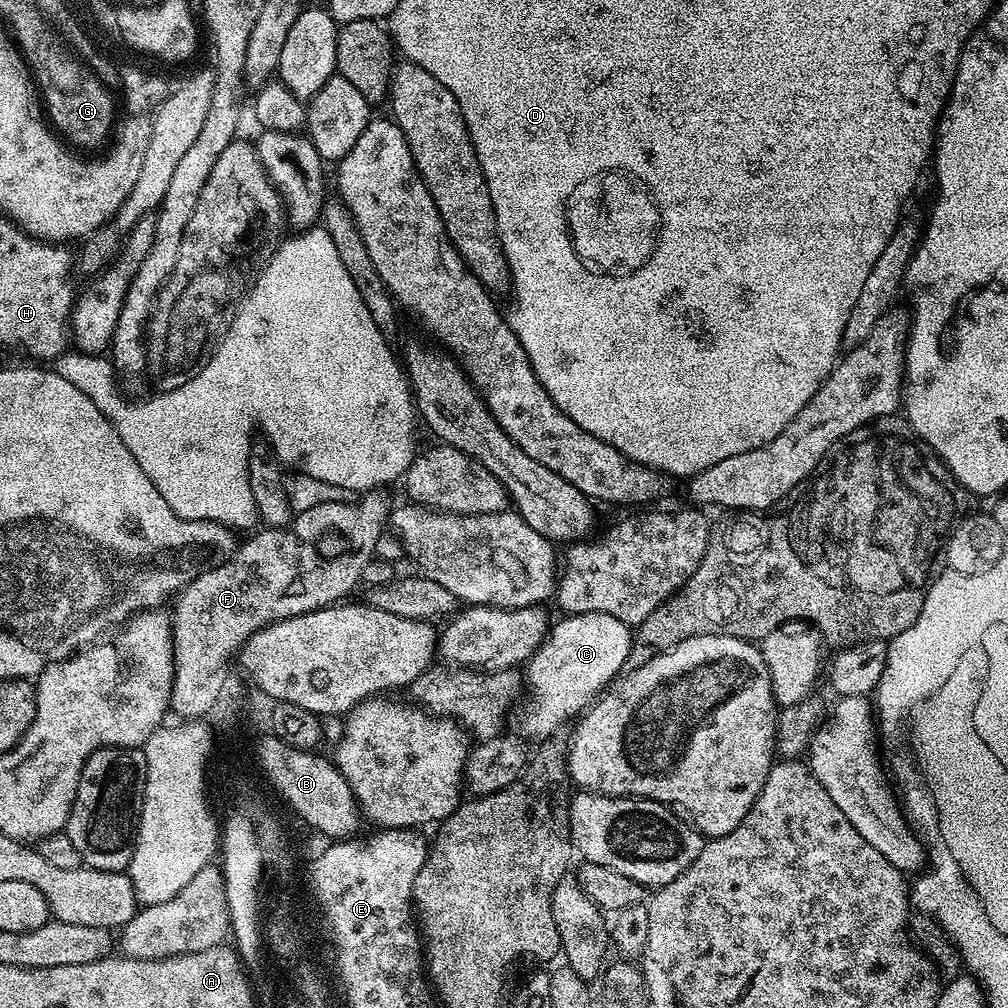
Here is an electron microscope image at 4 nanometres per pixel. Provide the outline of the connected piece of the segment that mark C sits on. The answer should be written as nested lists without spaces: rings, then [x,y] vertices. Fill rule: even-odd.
[[[587,612],[586,614],[565,615],[551,625],[550,631],[541,642],[536,652],[526,661],[526,692],[532,695],[532,700],[523,701],[524,709],[520,712],[521,737],[533,742],[547,740],[561,731],[567,720],[575,721],[625,671],[624,663],[630,654],[633,629],[623,624],[610,614]]]

